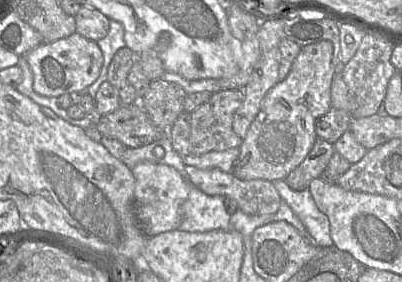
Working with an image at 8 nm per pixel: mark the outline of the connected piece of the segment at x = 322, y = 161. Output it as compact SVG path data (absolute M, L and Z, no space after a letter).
M317 138L303 162L285 178L288 186L295 191L308 189L313 179L320 178L334 153L333 144Z

